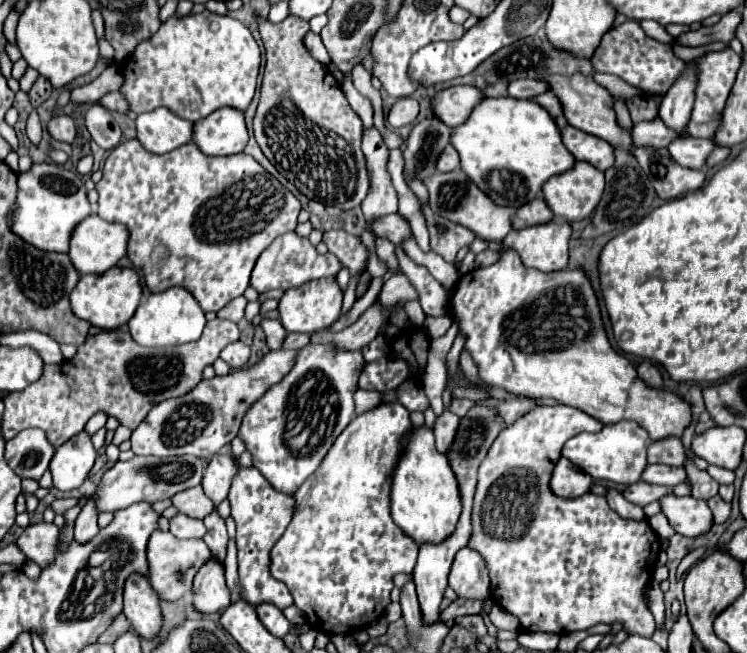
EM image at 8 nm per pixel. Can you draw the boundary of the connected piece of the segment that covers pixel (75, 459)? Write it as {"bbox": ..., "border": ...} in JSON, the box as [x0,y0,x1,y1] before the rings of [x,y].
{"bbox":[50,432,96,490],"border":[[[86,432],[58,446],[50,462],[54,488],[58,490],[78,488],[86,480],[94,460],[96,460],[96,448],[92,446],[92,440]]]}

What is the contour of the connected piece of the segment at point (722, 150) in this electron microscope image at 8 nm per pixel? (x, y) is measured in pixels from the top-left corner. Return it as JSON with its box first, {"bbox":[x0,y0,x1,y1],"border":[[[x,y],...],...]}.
{"bbox":[708,146,730,168],"border":[[[718,146],[712,154],[710,154],[710,162],[708,162],[708,166],[712,168],[712,166],[716,166],[716,164],[722,164],[726,158],[730,156],[730,148],[726,148],[726,146]]]}

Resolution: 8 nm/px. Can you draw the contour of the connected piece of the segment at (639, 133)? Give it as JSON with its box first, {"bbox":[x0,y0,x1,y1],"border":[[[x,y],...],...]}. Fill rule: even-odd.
{"bbox":[632,118,680,148],"border":[[[654,118],[650,122],[638,122],[632,128],[632,140],[636,146],[652,146],[652,148],[664,148],[674,138],[680,138],[676,130],[670,130],[662,118]]]}

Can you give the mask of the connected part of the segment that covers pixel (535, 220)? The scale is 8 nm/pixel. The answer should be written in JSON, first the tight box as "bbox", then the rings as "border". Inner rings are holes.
{"bbox":[512,198,554,230],"border":[[[534,198],[532,202],[524,204],[522,208],[518,208],[512,226],[514,230],[524,230],[528,226],[538,226],[538,224],[548,224],[554,218],[552,210],[546,206],[544,198]]]}

